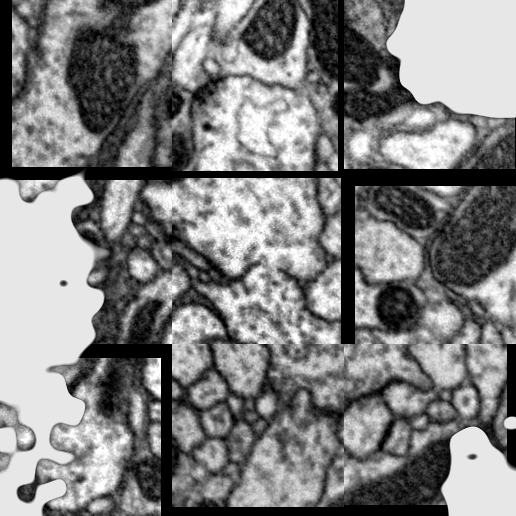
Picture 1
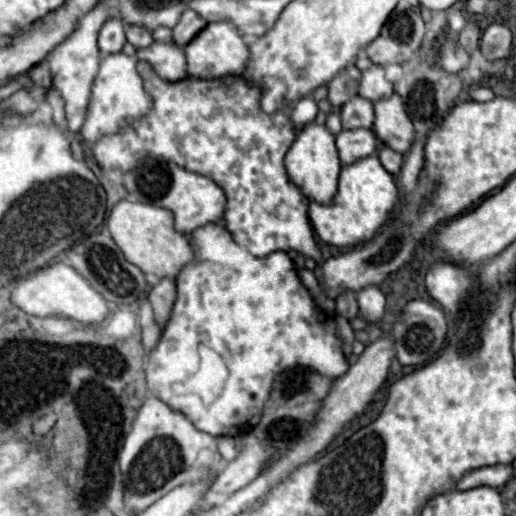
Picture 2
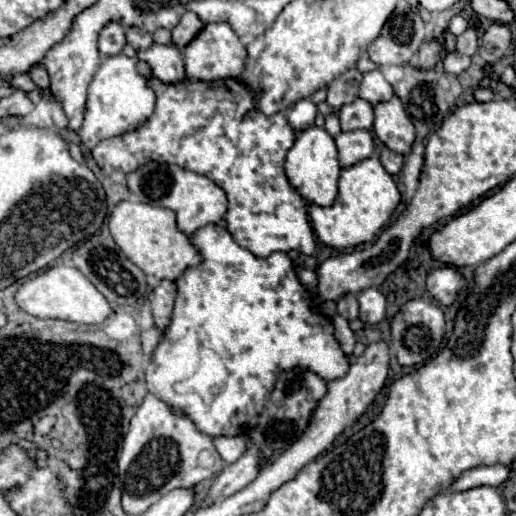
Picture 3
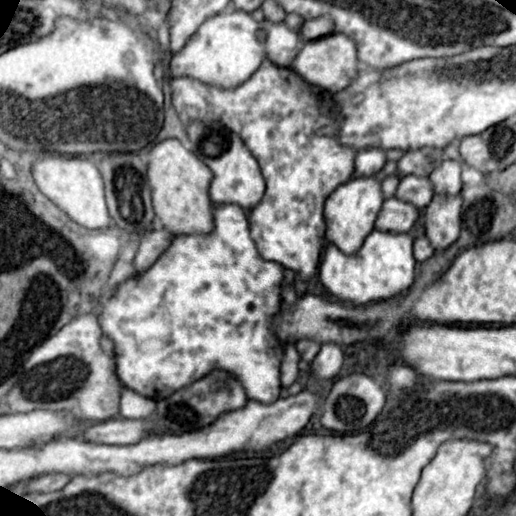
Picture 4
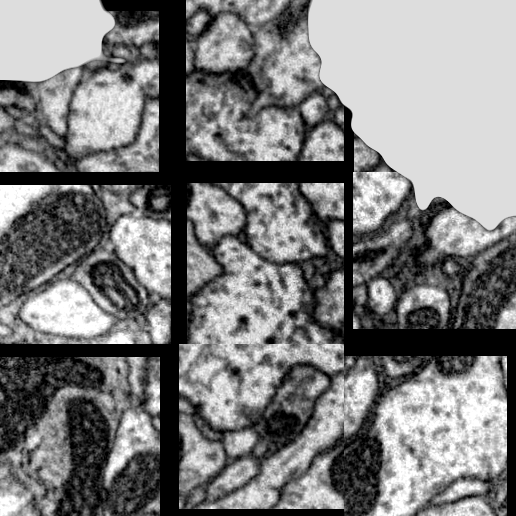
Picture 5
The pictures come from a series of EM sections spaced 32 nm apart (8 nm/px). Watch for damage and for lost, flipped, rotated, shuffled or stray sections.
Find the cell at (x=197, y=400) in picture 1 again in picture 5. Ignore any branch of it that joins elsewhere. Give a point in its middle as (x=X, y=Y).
(x=363, y=155)

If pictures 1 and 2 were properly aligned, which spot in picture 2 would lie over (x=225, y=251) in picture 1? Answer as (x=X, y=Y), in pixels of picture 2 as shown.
(x=281, y=280)

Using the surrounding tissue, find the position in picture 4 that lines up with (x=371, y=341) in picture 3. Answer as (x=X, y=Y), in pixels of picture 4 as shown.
(x=309, y=388)

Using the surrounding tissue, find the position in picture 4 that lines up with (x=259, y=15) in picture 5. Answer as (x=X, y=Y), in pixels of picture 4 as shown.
(x=370, y=56)

